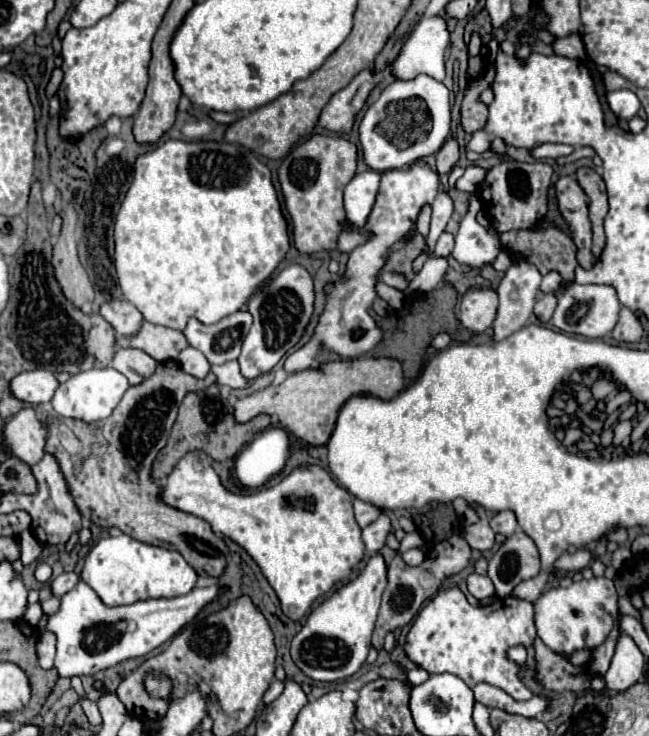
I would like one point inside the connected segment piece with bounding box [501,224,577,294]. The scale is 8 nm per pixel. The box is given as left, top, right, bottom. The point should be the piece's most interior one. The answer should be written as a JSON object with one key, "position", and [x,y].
{"position":[549,248]}

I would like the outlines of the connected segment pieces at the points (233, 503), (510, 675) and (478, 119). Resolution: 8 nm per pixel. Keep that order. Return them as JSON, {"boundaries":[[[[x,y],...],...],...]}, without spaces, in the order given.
{"boundaries":[[[[189,452],[179,460],[175,470],[161,482],[161,486],[163,500],[169,506],[207,520],[215,534],[231,538],[257,562],[263,576],[275,590],[283,614],[293,622],[301,620],[319,596],[327,594],[337,582],[347,580],[351,568],[365,556],[361,528],[353,516],[353,496],[345,488],[341,488],[327,470],[319,466],[295,468],[287,478],[271,488],[261,488],[253,494],[235,494],[221,484],[205,454]]],[[[459,588],[441,590],[417,614],[405,640],[407,656],[429,674],[451,672],[459,676],[469,688],[479,682],[487,682],[505,690],[515,700],[529,700],[533,693],[521,680],[521,666],[507,658],[507,650],[513,648],[509,630],[523,630],[513,636],[515,646],[523,644],[529,648],[533,644],[537,634],[531,602],[507,596],[495,600],[489,606],[471,606]]],[[[491,66],[485,72],[485,76],[471,82],[469,90],[465,92],[461,102],[461,126],[465,132],[477,132],[479,128],[483,128],[487,120],[487,106],[479,100],[479,94],[491,86],[493,78],[495,78],[495,68]]]]}

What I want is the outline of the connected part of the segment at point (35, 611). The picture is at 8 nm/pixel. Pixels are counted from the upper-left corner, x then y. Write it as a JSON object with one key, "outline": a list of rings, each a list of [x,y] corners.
{"outline":[[[36,602],[32,605],[29,605],[28,610],[23,618],[27,624],[36,627],[42,615],[43,613],[41,610],[41,605],[39,602]]]}

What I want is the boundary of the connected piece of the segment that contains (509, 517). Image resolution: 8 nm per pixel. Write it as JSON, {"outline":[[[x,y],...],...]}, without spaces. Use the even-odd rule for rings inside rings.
{"outline":[[[499,512],[491,518],[491,528],[493,528],[493,532],[509,538],[509,534],[513,534],[517,528],[517,518],[513,512]]]}

